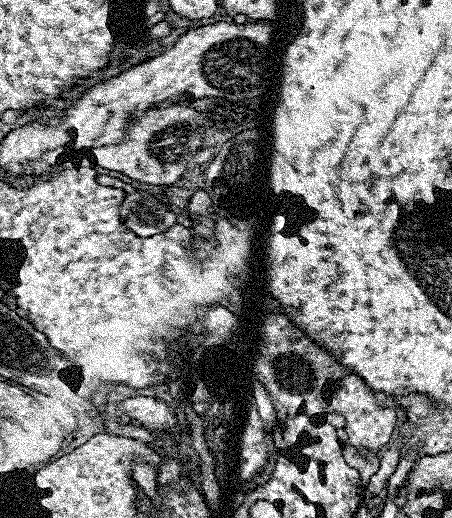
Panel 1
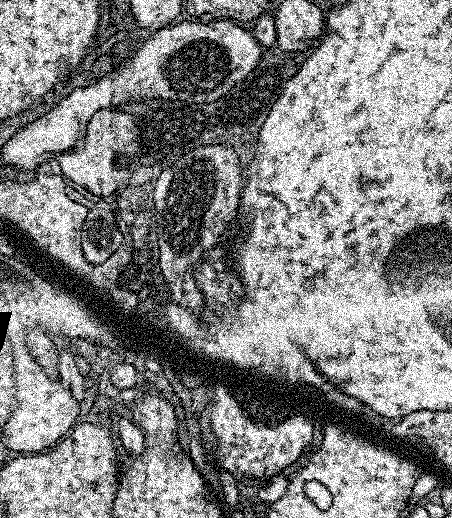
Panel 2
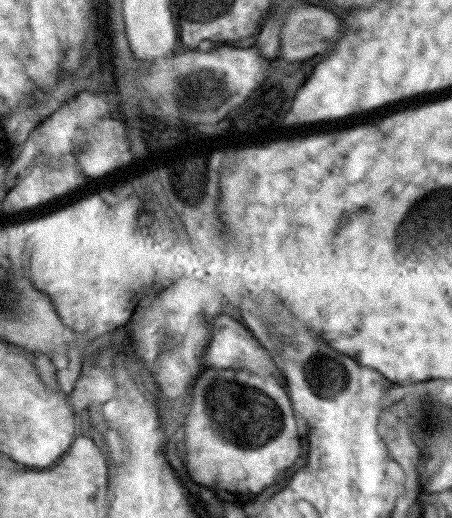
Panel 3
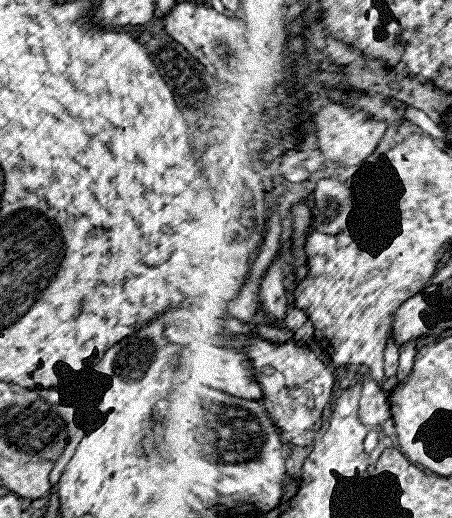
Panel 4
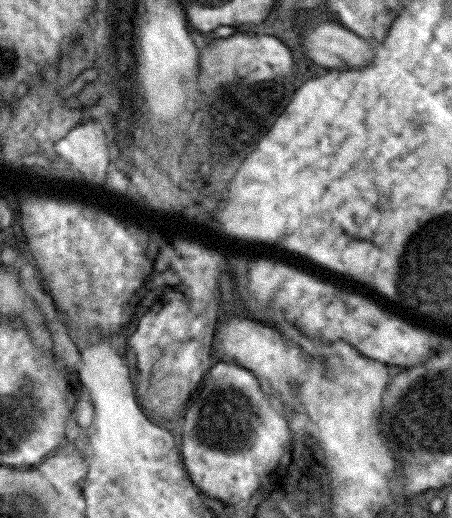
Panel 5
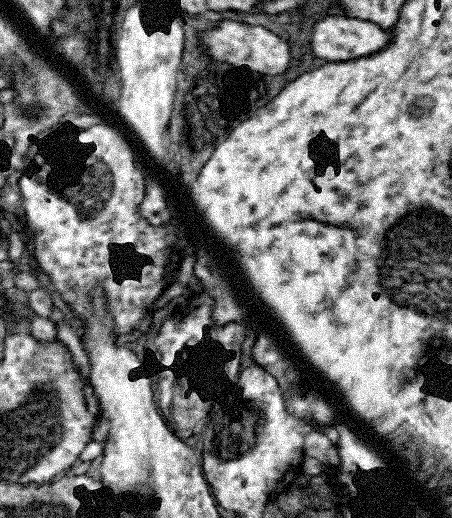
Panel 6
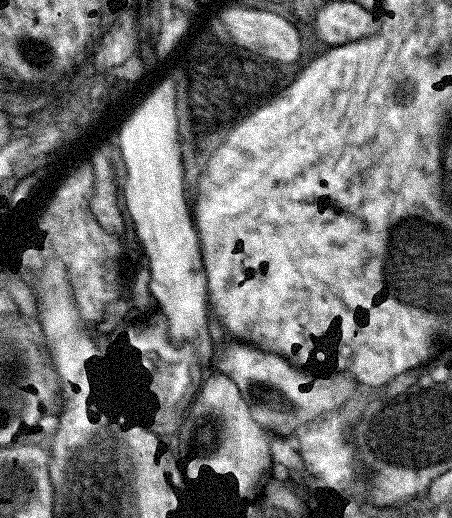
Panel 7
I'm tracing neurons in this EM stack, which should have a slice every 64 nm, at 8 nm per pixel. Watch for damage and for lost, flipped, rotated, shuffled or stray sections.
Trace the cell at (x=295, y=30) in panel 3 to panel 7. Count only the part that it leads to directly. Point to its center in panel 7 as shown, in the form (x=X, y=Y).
(x=338, y=23)

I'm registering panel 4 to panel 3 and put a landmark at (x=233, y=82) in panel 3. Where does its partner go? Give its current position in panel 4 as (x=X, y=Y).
(x=198, y=37)

